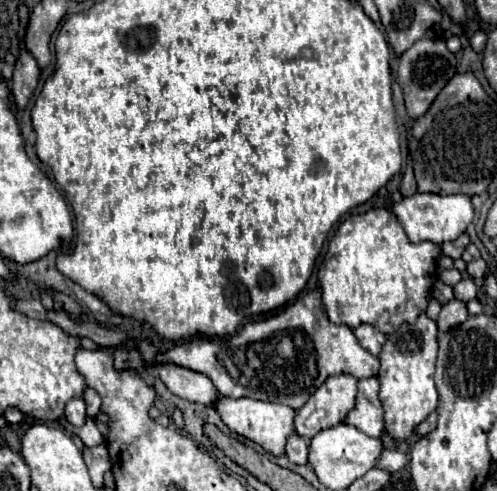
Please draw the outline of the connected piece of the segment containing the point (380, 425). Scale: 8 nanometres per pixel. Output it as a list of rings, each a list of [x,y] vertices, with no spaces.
[[[364,378],[358,384],[358,402],[354,410],[350,410],[346,424],[356,426],[358,430],[366,432],[368,436],[382,436],[384,432],[384,412],[378,400],[378,378]]]

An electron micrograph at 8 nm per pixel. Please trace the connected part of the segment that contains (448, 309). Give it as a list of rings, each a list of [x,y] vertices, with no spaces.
[[[452,298],[450,302],[442,304],[442,312],[438,316],[438,330],[440,332],[448,332],[450,328],[462,324],[468,318],[468,310],[466,310],[466,302]]]

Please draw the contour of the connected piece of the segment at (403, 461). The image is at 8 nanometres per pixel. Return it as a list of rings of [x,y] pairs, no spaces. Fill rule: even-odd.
[[[386,450],[382,456],[380,456],[380,462],[378,462],[378,468],[394,474],[398,470],[402,470],[406,464],[410,462],[408,454],[402,454],[398,450]]]

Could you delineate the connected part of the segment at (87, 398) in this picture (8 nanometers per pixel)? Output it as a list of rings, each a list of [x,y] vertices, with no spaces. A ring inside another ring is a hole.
[[[86,388],[86,392],[83,394],[84,402],[86,402],[86,410],[88,410],[88,416],[90,418],[96,418],[98,412],[100,412],[100,396],[96,390],[92,388]]]

